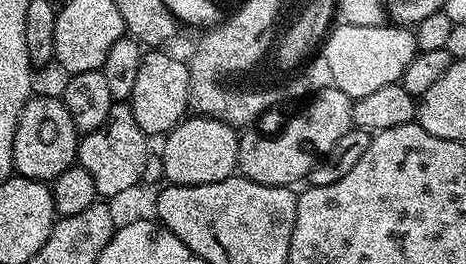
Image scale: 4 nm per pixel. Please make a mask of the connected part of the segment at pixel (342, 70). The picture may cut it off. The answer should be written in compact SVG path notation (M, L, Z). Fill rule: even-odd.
M394 23L373 27L336 24L328 32L321 49L321 54L330 64L330 84L353 99L402 82L405 67L409 67L416 52L414 32Z

